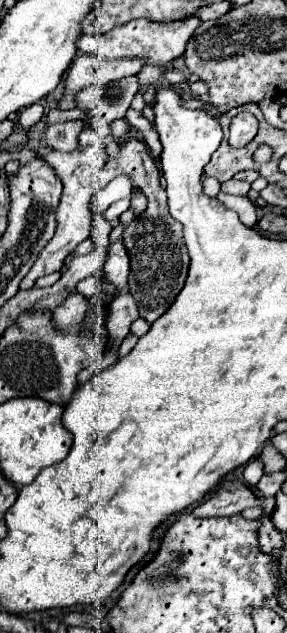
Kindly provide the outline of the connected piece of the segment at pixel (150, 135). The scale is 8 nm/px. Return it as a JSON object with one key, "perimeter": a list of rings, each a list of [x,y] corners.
{"perimeter":[[[128,110],[126,120],[130,122],[130,126],[134,126],[134,128],[144,136],[144,140],[146,140],[146,144],[148,144],[152,156],[154,156],[156,160],[160,160],[162,144],[160,144],[160,140],[158,140],[158,132],[156,132],[156,128],[144,118],[142,112],[136,112],[136,110]]]}

